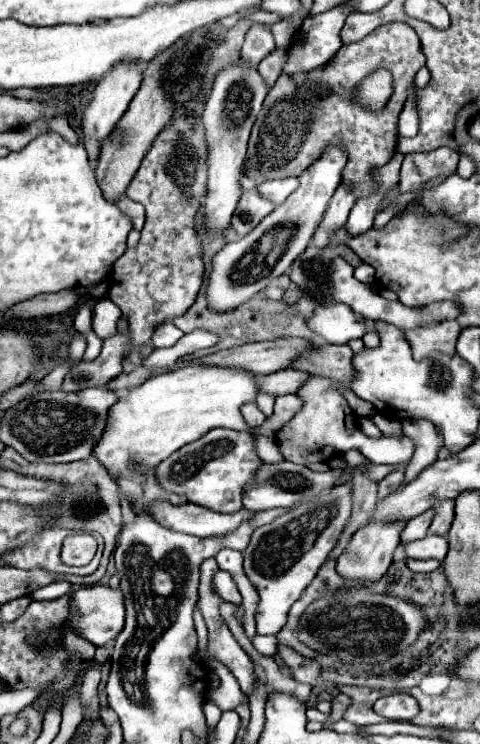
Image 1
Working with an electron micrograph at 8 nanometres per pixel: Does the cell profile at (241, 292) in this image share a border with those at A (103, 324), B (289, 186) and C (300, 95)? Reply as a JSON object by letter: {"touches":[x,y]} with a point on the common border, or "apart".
{"A":"apart","B":{"touches":[291,193]},"C":{"touches":[323,153]}}

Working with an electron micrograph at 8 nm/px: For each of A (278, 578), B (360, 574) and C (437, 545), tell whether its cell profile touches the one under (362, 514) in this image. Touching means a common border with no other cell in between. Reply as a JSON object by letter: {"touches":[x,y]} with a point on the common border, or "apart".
{"A":{"touches":[345,523]},"B":{"touches":[350,540]},"C":"apart"}

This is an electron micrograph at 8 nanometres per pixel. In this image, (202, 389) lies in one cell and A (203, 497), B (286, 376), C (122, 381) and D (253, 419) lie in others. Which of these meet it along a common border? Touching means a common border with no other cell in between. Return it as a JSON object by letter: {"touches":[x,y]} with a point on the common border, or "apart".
{"A":{"touches":[201,437]},"B":{"touches":[258,384]},"C":{"touches":[140,384]},"D":{"touches":[242,414]}}

